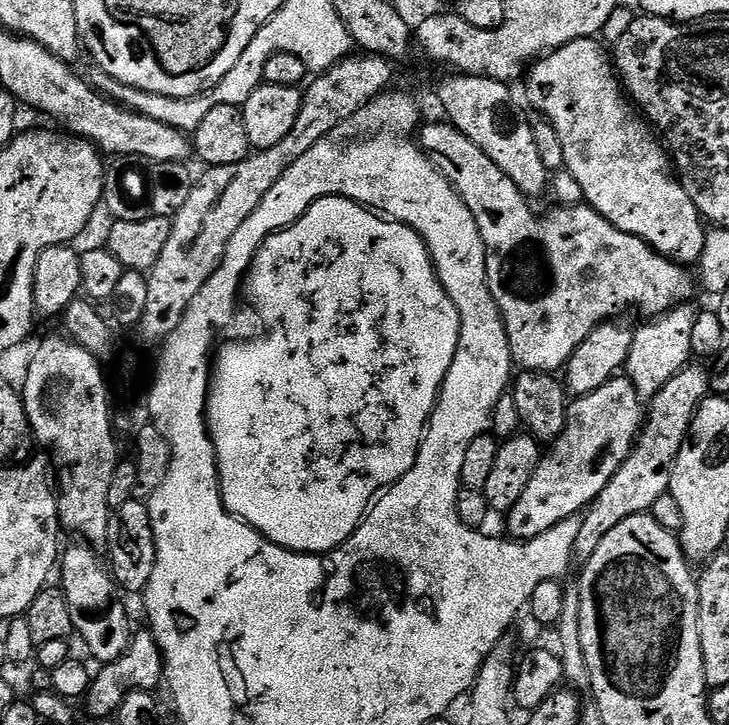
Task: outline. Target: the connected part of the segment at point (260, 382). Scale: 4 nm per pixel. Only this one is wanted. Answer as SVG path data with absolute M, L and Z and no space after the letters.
M327 196L314 202L295 225L267 236L263 246L256 251L252 269L246 273L246 292L247 295L248 292L252 295L261 318L268 323L268 333L261 340L252 340L249 344L228 344L221 352L219 349L210 372L206 419L208 433L212 436L216 451L220 496L228 513L256 529L271 544L288 548L292 552L333 552L356 533L356 527L364 521L377 497L395 486L414 466L428 421L436 409L440 387L444 385L458 350L458 306L450 302L450 294L446 294L438 278L428 248L415 230L344 196Z

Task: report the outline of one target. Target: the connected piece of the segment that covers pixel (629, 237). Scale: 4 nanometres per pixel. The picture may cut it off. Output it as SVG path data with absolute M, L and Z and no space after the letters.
M447 122L427 124L425 123L418 132L420 149L426 153L429 162L444 175L445 180L450 181L452 188L462 198L462 202L466 202L470 214L474 214L478 234L482 234L482 242L486 250L486 278L490 286L490 294L494 298L494 302L498 302L498 310L504 319L506 334L512 351L513 365L519 366L526 372L559 373L568 367L568 360L574 354L574 350L578 350L578 346L582 346L582 342L586 342L586 338L590 338L590 334L600 324L615 321L620 318L623 312L628 312L631 308L637 308L642 315L648 316L644 318L660 318L677 306L691 301L692 278L694 282L694 276L693 273L692 276L688 273L691 271L685 265L675 264L672 260L661 256L649 244L642 242L642 238L634 238L634 234L626 234L622 230L618 230L618 226L610 226L610 222L606 222L606 218L602 218L602 214L598 214L585 203L556 206L553 212L548 212L545 216L539 216L528 205L531 204L529 197L525 196L522 190L518 190L518 186L514 186L514 182L510 182L510 178L506 174L502 174L502 170L498 170L498 166L494 166L494 162L490 162L490 158L486 158L486 154L482 154L482 150L474 142L470 142L470 138L466 138L466 134L462 134L454 125Z

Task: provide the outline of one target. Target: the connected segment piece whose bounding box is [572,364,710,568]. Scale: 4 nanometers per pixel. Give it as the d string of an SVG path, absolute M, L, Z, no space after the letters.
M692 364L680 371L670 382L666 382L654 399L649 401L650 410L648 412L647 409L635 448L626 462L615 472L614 478L607 483L599 498L589 505L581 519L572 552L575 567L583 567L593 557L602 538L614 530L619 522L628 517L649 513L654 502L670 490L669 482L677 455L684 445L685 438L688 437L689 426L696 417L700 404L707 399L709 392L709 373Z

